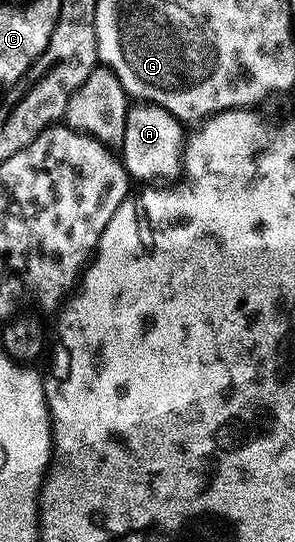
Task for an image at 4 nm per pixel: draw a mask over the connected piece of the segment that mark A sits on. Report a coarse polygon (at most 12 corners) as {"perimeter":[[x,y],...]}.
{"perimeter":[[157,104],[128,109],[118,155],[133,181],[176,182],[186,128]]}

